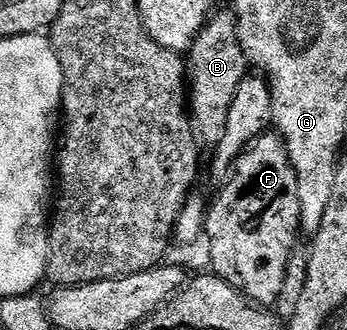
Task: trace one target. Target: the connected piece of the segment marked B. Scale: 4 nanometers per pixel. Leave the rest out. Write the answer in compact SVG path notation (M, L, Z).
M207 22L203 26L201 35L194 40L194 45L191 46L188 53L188 104L190 108L198 104L198 108L192 112L192 124L199 133L214 132L213 134L221 134L224 126L228 126L228 110L232 110L232 102L236 98L236 89L240 87L240 82L248 74L248 65L244 50L240 46L237 23L214 23Z

